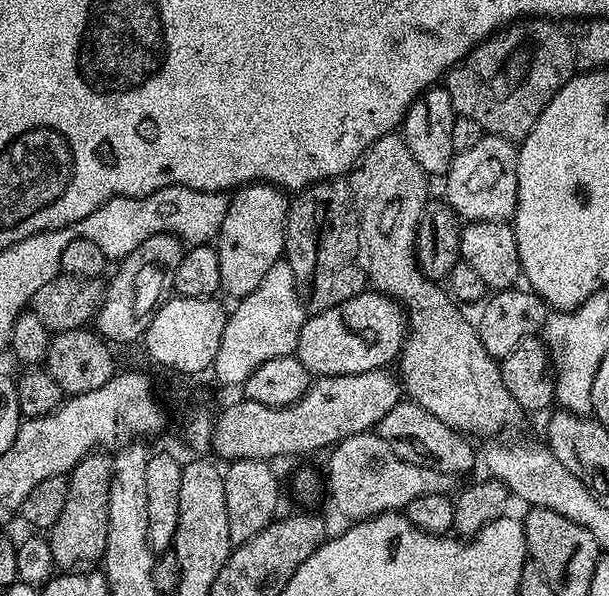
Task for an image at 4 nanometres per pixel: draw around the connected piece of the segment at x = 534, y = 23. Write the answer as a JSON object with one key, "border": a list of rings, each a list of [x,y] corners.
{"border":[[[521,18],[493,32],[488,39],[483,40],[478,47],[473,48],[446,76],[446,87],[450,94],[450,102],[454,106],[456,115],[474,118],[474,122],[478,122],[478,126],[482,126],[485,133],[489,136],[501,136],[513,142],[526,139],[530,134],[530,130],[534,130],[534,122],[538,122],[542,110],[546,110],[546,106],[554,98],[554,94],[558,94],[558,90],[562,90],[562,86],[566,86],[566,82],[571,80],[577,71],[576,55],[572,53],[572,41],[569,33],[567,31],[563,32],[560,27],[561,25],[551,18]]]}

